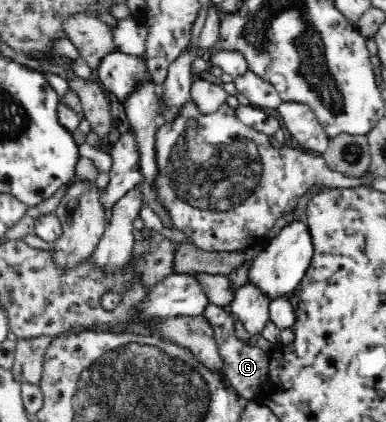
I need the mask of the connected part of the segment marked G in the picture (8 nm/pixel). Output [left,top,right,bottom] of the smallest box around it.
[202,304,270,403]

